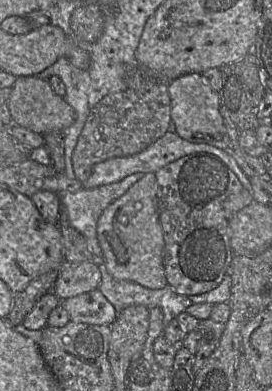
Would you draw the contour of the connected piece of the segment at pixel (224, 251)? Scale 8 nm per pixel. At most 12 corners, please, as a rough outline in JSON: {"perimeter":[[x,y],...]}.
{"perimeter":[[217,156],[157,172],[163,264],[179,295],[210,292],[228,226],[254,199]]}

